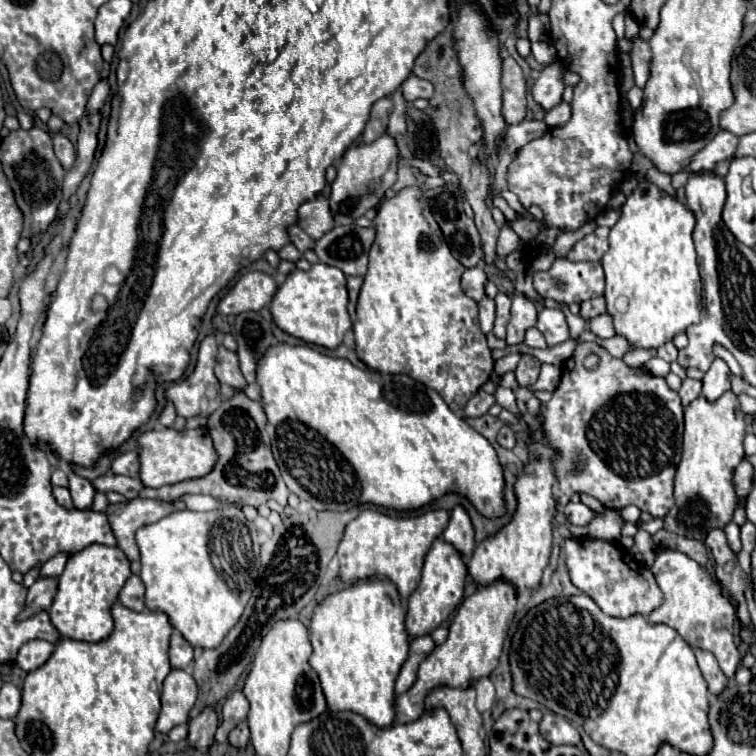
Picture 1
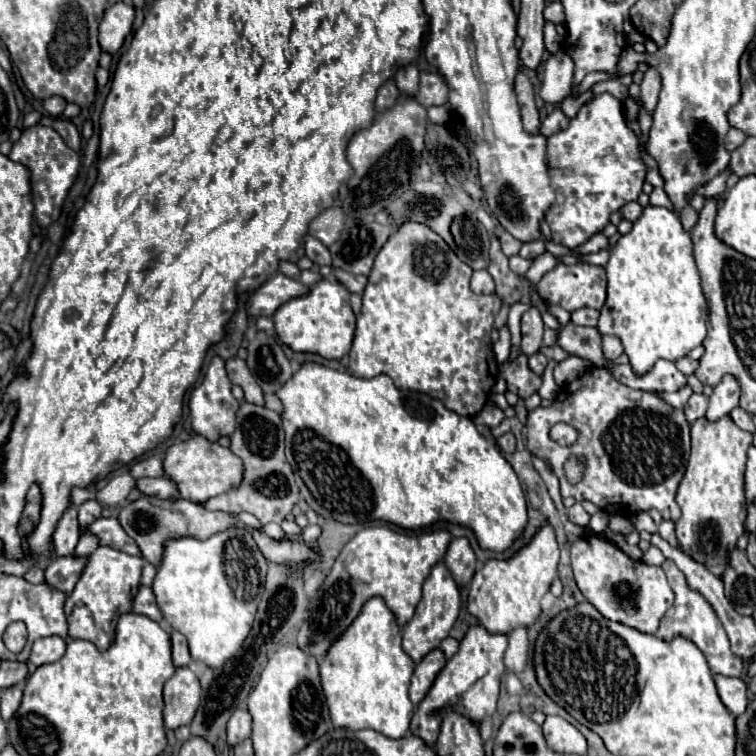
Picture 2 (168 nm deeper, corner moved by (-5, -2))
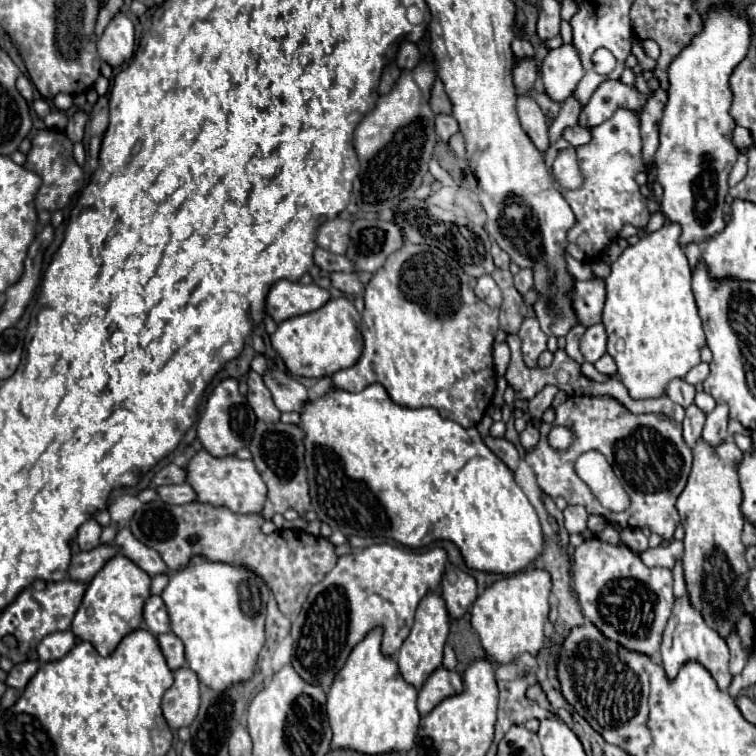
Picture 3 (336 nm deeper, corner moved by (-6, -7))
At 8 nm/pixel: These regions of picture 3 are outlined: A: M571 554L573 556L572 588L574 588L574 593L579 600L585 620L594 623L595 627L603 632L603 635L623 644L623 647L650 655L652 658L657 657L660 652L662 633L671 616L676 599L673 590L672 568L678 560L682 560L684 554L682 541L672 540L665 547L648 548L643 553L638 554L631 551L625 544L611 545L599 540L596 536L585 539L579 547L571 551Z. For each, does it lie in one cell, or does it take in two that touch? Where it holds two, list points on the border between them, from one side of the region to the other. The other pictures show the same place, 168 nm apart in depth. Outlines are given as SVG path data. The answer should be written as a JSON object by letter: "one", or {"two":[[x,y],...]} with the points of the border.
{"A":{"two":[[640,554],[639,557],[646,566],[665,566],[671,569]]}}

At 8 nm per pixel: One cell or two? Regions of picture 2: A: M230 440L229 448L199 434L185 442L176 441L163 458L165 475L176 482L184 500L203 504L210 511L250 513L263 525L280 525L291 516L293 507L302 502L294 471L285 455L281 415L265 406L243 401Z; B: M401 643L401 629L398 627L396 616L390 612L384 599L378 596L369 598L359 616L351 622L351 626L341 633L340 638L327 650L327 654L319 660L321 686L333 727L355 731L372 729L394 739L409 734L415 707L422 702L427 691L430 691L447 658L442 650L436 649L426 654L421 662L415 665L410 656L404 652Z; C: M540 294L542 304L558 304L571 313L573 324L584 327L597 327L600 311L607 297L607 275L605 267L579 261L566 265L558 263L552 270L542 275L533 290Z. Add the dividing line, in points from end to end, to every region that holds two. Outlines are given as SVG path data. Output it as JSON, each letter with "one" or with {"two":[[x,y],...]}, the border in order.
{"A":{"two":[[229,449],[242,462],[241,482],[237,488],[210,497],[203,504]]},"B":{"two":[[415,665],[408,688],[409,700],[414,707]]},"C":{"two":[[598,310],[586,306],[580,307],[571,313]]}}

